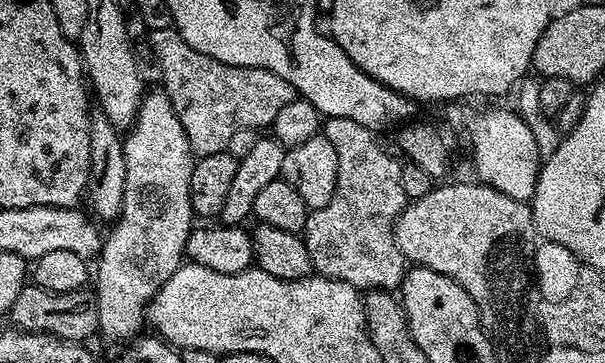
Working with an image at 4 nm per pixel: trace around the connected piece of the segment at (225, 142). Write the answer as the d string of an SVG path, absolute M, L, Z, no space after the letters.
M154 30L147 35L146 41L149 46L152 47L153 56L160 61L160 67L162 68L162 89L167 94L170 104L174 108L174 112L178 116L178 120L182 120L182 128L186 132L186 140L190 140L190 148L193 155L203 156L205 154L223 154L228 149L230 144L230 136L233 136L234 132L238 129L254 129L259 131L262 126L264 128L271 127L274 116L278 116L278 112L282 112L282 108L286 108L286 104L290 104L298 97L296 89L287 82L282 80L282 76L278 76L272 70L266 68L254 68L253 66L231 66L225 62L219 62L214 60L210 56L206 56L202 52L198 52L194 48L190 48L190 44L186 44L186 40L180 35L177 30Z

